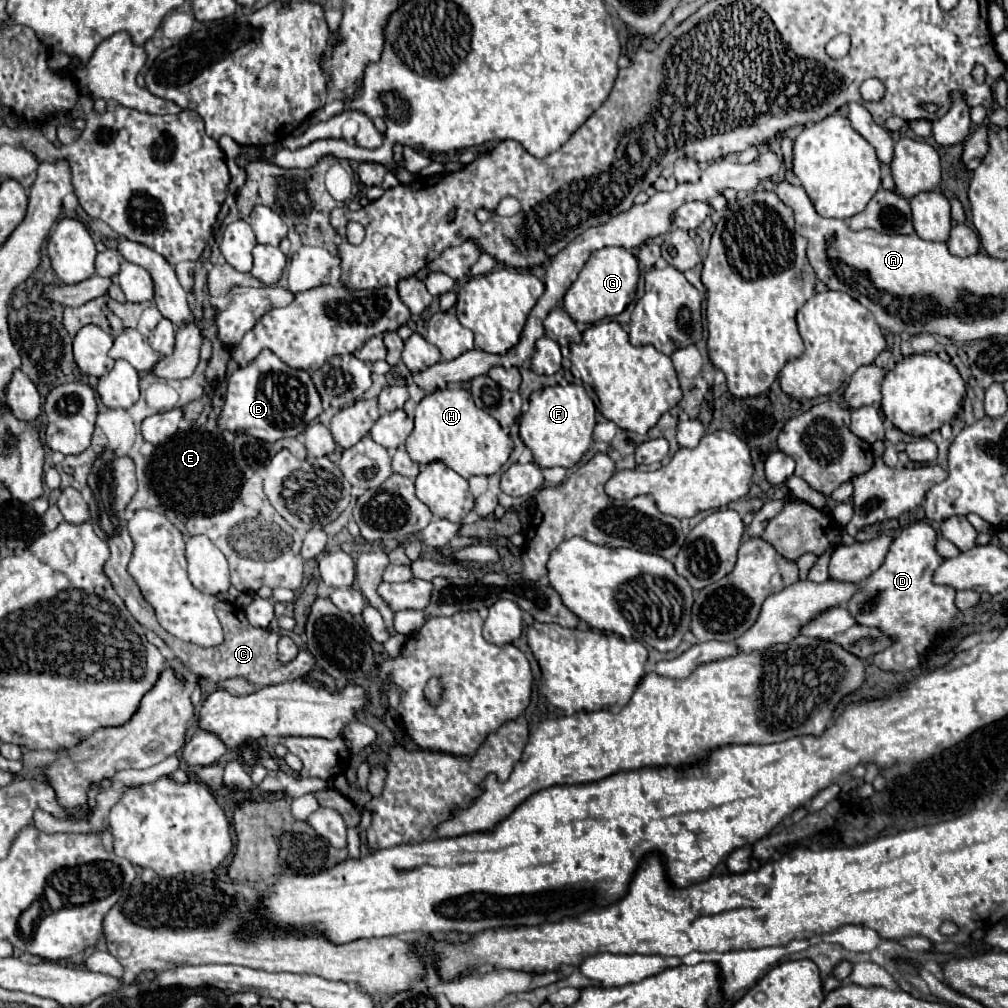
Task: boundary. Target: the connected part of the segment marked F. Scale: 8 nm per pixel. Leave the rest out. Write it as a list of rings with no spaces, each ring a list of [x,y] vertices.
[[[569,383],[543,388],[531,394],[529,410],[521,416],[519,434],[525,446],[533,452],[533,462],[541,468],[571,468],[575,466],[585,450],[591,446],[593,428],[596,425],[596,407],[581,384]]]

